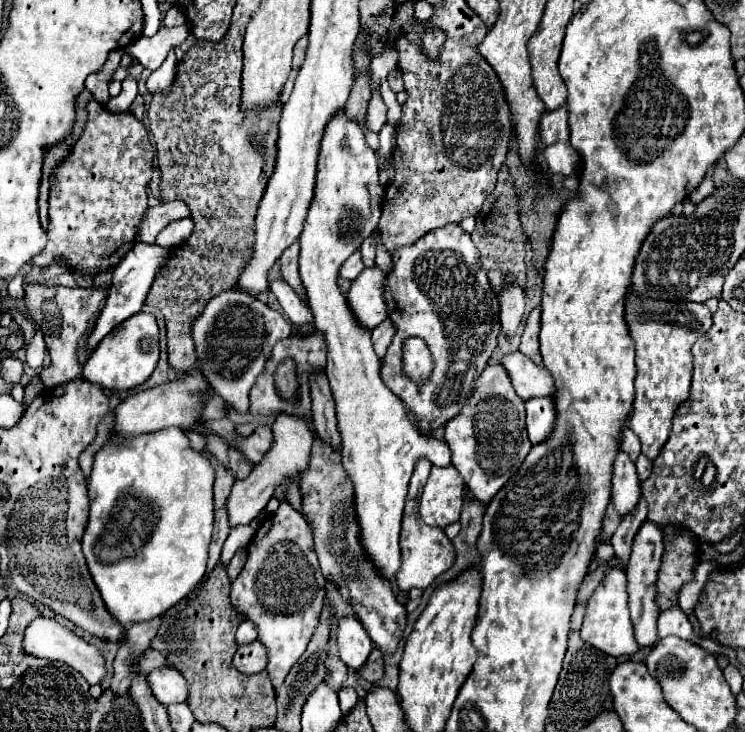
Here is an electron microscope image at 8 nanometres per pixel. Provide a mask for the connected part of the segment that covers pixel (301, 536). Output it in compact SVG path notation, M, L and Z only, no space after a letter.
M282 501L278 511L274 515L270 515L268 523L260 523L260 529L256 531L256 535L252 537L252 541L246 547L248 559L238 575L238 579L232 583L232 605L244 613L258 629L258 641L262 641L268 649L268 675L272 679L274 687L280 687L288 675L288 671L292 669L292 665L302 657L302 653L306 651L320 615L322 615L322 607L324 607L324 577L320 573L318 567L318 557L312 545L312 531L308 529L304 517L288 503Z

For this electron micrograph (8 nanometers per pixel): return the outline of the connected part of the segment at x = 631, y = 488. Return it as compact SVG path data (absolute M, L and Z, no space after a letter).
M620 451L614 461L612 477L612 505L620 517L626 517L640 501L640 479L630 457Z

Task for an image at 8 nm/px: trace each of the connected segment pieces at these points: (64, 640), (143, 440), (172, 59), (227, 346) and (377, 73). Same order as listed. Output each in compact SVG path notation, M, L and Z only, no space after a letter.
M36 617L24 631L24 641L22 649L28 655L40 657L40 659L50 659L50 661L60 661L64 665L70 665L74 671L78 671L90 685L102 685L112 673L106 669L106 661L100 649L96 649L92 643L86 643L82 637L78 637L72 629L66 625L50 619L50 617Z
M166 427L154 433L144 433L140 437L124 439L124 437L110 437L100 451L94 453L94 463L92 463L92 473L88 479L88 495L90 495L90 521L86 527L86 533L82 537L82 551L88 561L88 569L92 573L92 579L96 587L100 589L100 595L104 597L104 603L108 605L108 611L116 621L120 621L124 627L130 627L132 623L140 621L150 621L164 611L168 611L172 605L176 605L180 599L184 599L204 577L206 573L206 561L208 561L208 545L212 537L212 527L214 527L214 467L210 465L208 457L202 451L194 451L190 445L190 439L180 427Z
M174 49L168 53L168 57L164 59L164 63L148 77L146 87L150 93L156 93L156 89L166 89L172 83L172 73L176 73L176 58Z
M236 289L220 293L208 301L204 313L194 323L194 343L198 367L206 375L210 387L240 415L248 413L248 393L256 377L272 353L276 341L290 337L292 325L282 313L270 309L256 297L248 297Z
M394 42L388 43L382 54L373 58L370 75L372 75L372 91L380 91L378 79L386 79L388 73L397 67L398 53L395 50Z

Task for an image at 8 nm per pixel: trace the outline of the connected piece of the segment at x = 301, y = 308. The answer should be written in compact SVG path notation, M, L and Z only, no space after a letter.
M286 281L270 283L270 291L278 297L278 301L280 301L284 313L288 315L288 319L292 321L292 325L300 327L300 325L312 323L314 315L312 315L312 309L310 309L306 297L300 297Z

